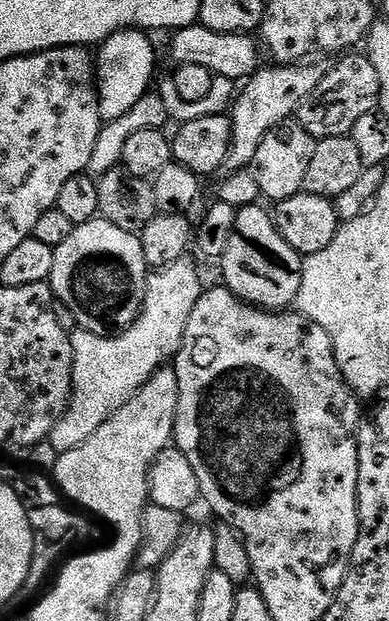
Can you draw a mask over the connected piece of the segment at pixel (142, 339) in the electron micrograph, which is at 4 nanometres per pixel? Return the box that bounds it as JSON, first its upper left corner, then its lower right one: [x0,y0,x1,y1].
[49,259,205,454]

